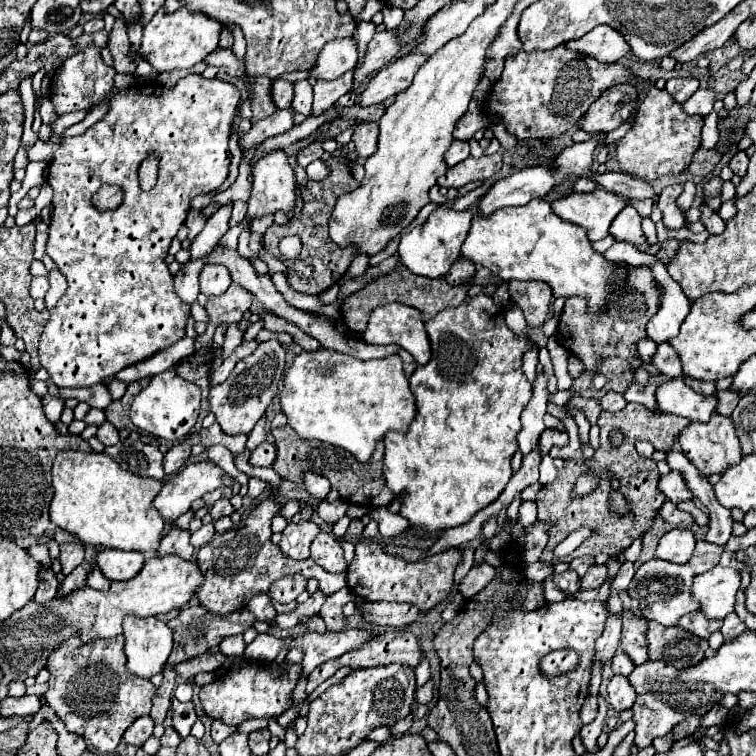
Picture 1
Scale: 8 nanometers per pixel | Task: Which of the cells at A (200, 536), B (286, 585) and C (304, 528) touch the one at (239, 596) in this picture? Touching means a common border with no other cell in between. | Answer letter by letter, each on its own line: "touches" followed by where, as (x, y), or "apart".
A: touches (209, 541)
B: touches (284, 575)
C: touches (289, 555)

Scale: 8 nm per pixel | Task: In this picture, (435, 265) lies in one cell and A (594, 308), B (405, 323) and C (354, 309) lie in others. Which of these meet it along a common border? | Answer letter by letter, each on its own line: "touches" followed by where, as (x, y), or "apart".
A: touches (466, 235)
B: apart
C: touches (419, 274)

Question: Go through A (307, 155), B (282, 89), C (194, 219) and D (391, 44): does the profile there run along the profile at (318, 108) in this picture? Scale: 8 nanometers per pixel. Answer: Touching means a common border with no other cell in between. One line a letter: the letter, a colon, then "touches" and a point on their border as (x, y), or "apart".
A: apart
B: apart
C: apart
D: touches (352, 81)

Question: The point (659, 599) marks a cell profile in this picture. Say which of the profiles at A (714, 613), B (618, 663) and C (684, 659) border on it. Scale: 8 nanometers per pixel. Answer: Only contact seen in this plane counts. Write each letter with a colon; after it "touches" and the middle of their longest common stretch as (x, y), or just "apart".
A: touches (691, 585)
B: apart
C: touches (661, 624)

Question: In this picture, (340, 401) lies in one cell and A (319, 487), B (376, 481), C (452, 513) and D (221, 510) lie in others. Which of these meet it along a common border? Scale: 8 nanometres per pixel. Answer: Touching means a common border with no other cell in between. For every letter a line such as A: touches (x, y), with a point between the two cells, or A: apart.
A: apart
B: touches (333, 445)
C: touches (415, 412)
D: apart

